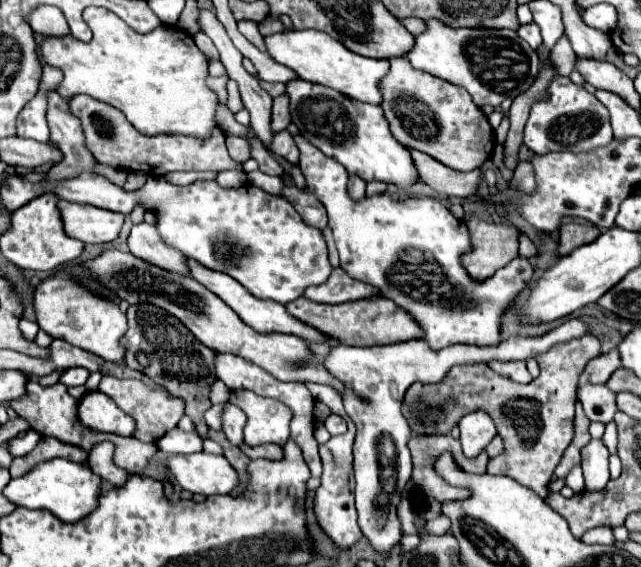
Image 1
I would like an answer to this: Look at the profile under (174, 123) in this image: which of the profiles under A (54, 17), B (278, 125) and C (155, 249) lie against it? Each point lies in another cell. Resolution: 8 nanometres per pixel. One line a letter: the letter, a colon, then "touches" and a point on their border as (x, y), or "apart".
A: touches (57, 35)
B: apart
C: apart

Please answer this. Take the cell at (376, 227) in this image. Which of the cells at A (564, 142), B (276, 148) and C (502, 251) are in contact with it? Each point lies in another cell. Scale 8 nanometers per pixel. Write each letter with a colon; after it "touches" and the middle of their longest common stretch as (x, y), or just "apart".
A: apart
B: touches (297, 149)
C: touches (468, 251)

